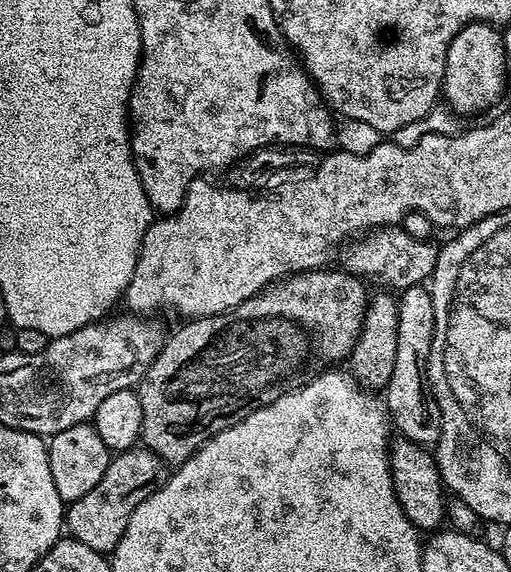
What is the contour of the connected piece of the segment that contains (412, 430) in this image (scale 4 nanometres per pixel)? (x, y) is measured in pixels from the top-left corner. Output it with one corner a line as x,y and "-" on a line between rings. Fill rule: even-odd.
424,287
403,290
398,297
398,359
394,359
394,375
390,375
390,383
386,390
386,396
388,396
386,409
390,414
391,424
399,436
425,447
437,445
444,422
440,406
436,404
433,386
428,386
428,360
432,357
432,340
435,337
437,340
438,330
434,323
434,303
431,292

